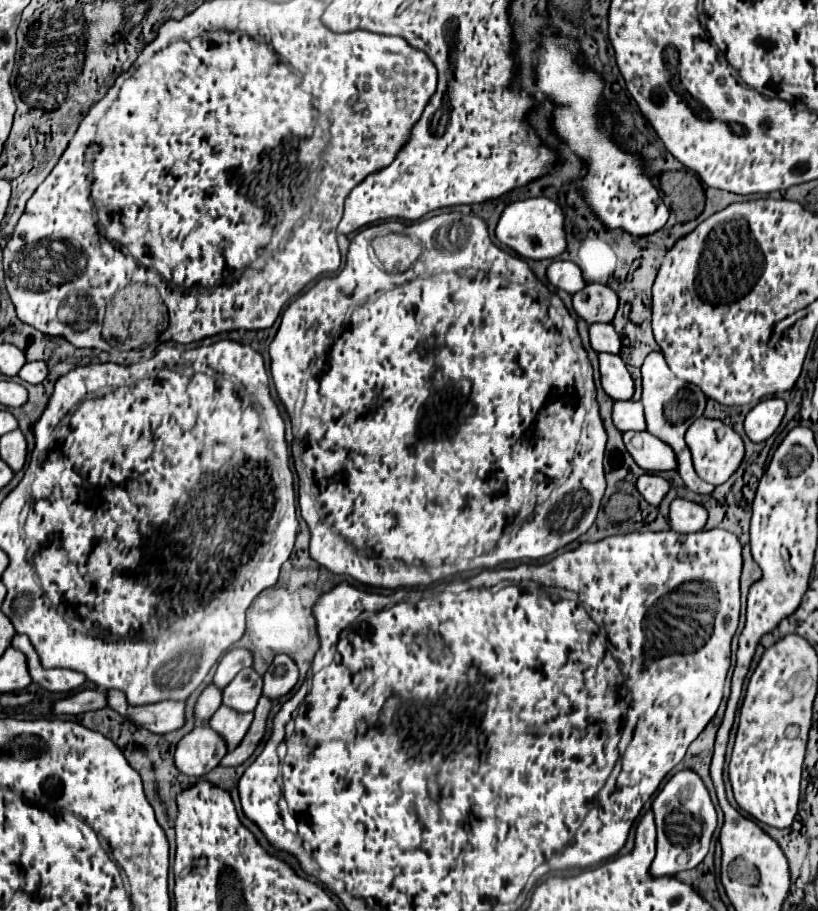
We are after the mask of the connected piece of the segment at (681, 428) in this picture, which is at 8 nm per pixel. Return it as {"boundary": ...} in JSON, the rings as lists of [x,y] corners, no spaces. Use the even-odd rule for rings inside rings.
{"boundary":[[[651,352],[647,358],[645,358],[645,364],[641,366],[641,374],[643,374],[643,406],[645,406],[645,420],[647,420],[647,432],[659,436],[663,442],[667,442],[675,454],[677,454],[677,460],[679,460],[679,468],[677,472],[681,474],[685,486],[697,494],[711,494],[713,492],[713,484],[707,484],[705,480],[701,480],[697,474],[695,474],[695,468],[693,468],[693,462],[691,462],[691,452],[683,440],[687,428],[691,426],[691,416],[693,420],[701,418],[703,412],[705,412],[705,404],[707,404],[707,396],[701,392],[701,388],[693,386],[693,384],[687,384],[679,378],[675,378],[671,372],[669,372],[669,366],[663,358],[661,352]]]}

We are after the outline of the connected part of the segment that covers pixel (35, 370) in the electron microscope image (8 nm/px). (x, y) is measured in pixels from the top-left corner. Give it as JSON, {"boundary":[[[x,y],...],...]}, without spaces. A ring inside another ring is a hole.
{"boundary":[[[27,362],[21,372],[19,372],[19,378],[29,382],[29,384],[41,384],[45,378],[47,378],[47,364],[45,362]]]}

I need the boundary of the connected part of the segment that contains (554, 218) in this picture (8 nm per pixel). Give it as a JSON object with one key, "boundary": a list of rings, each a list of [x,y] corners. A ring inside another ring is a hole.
{"boundary":[[[529,198],[521,202],[509,204],[495,230],[497,238],[501,244],[509,246],[523,258],[531,260],[545,260],[545,258],[555,258],[567,248],[567,232],[565,232],[565,216],[559,208],[557,202],[549,198]]]}

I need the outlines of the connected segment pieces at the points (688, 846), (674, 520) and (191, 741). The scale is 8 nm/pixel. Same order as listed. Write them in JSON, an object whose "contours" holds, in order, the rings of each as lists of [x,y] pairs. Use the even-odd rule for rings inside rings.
{"contours":[[[[691,770],[677,772],[655,796],[653,812],[657,824],[657,856],[651,864],[651,874],[667,876],[695,868],[707,856],[711,836],[717,828],[717,812],[699,774]]],[[[677,498],[671,502],[671,512],[669,512],[669,524],[675,532],[689,534],[689,532],[699,532],[703,530],[707,522],[707,510],[691,500]]],[[[197,726],[183,736],[175,750],[175,766],[187,776],[205,776],[227,754],[227,742],[209,726]]]]}

